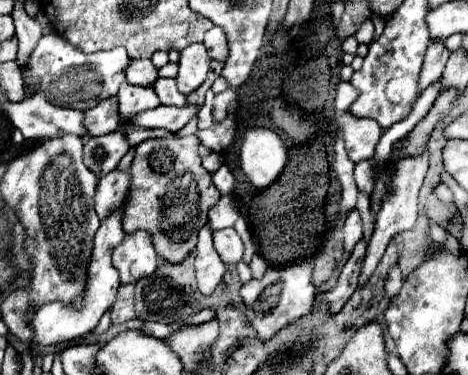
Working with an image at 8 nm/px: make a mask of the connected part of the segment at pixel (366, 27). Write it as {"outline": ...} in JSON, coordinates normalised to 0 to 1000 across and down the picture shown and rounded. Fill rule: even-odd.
{"outline":[[[778,56],[769,67],[769,77],[761,88],[761,104],[765,104],[765,115],[782,115],[782,120],[791,120],[799,109],[799,67],[795,67],[795,56]]]}

